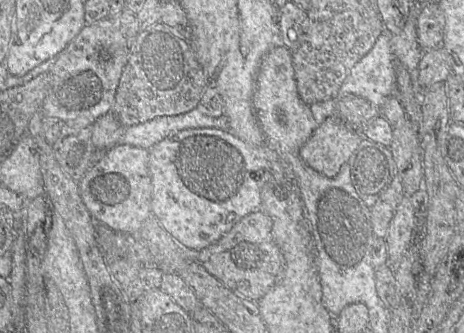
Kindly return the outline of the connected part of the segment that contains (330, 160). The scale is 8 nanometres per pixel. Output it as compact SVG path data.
M332 116L317 126L298 154L306 165L324 176L332 177L348 161L361 140L360 132Z

